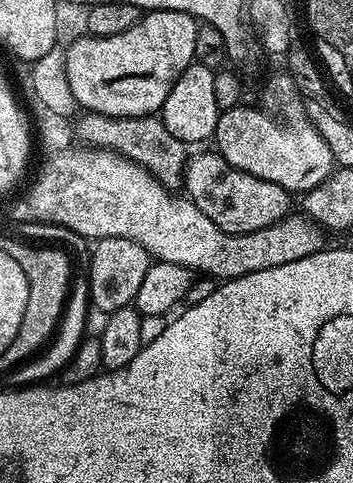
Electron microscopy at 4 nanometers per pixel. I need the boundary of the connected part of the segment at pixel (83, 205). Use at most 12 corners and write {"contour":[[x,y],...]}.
{"contour":[[109,149],[43,164],[50,224],[133,239],[212,279],[297,263],[324,230],[288,215],[221,231]]}

